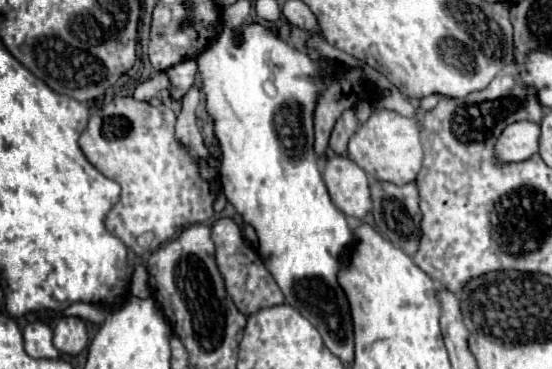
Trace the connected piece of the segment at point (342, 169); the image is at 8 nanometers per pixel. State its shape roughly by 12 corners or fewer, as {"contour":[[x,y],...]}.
{"contour":[[347,156],[325,160],[333,204],[363,220],[371,210],[369,178]]}

